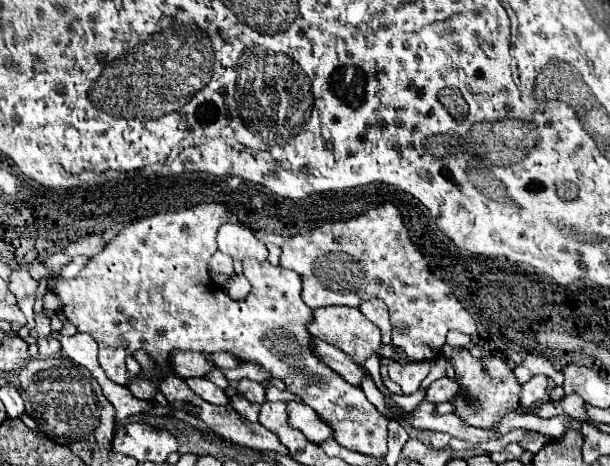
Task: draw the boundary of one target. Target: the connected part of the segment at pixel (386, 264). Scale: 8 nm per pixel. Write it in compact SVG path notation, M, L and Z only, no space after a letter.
M383 203L365 215L353 217L353 219L341 219L333 223L323 223L321 227L309 231L307 235L295 235L289 237L283 243L283 255L281 255L281 267L293 269L303 279L303 301L311 307L327 307L327 305L347 305L347 307L359 307L363 301L369 299L381 299L391 315L393 325L393 349L399 347L403 355L397 355L397 361L401 365L415 363L415 361L433 361L441 353L441 347L445 345L445 337L449 331L457 329L467 335L477 333L475 319L471 313L459 303L459 299L453 295L451 287L443 283L441 279L435 279L429 271L429 265L423 257L423 253L413 245L409 239L409 231L403 225L403 217L399 209L393 203Z

